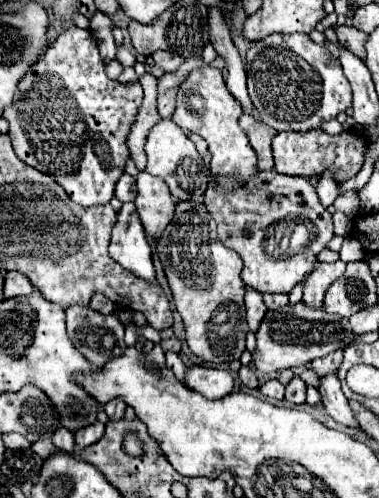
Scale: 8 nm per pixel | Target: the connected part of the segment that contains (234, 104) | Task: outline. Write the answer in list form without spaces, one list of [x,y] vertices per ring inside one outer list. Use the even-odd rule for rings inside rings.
[[[203,66],[195,68],[189,78],[185,78],[177,92],[177,110],[173,112],[173,122],[185,132],[195,132],[203,136],[211,152],[211,172],[213,176],[233,176],[239,180],[251,178],[255,170],[257,156],[245,138],[245,132],[239,128],[239,116],[243,114],[241,104],[225,88],[223,76],[217,68]]]

